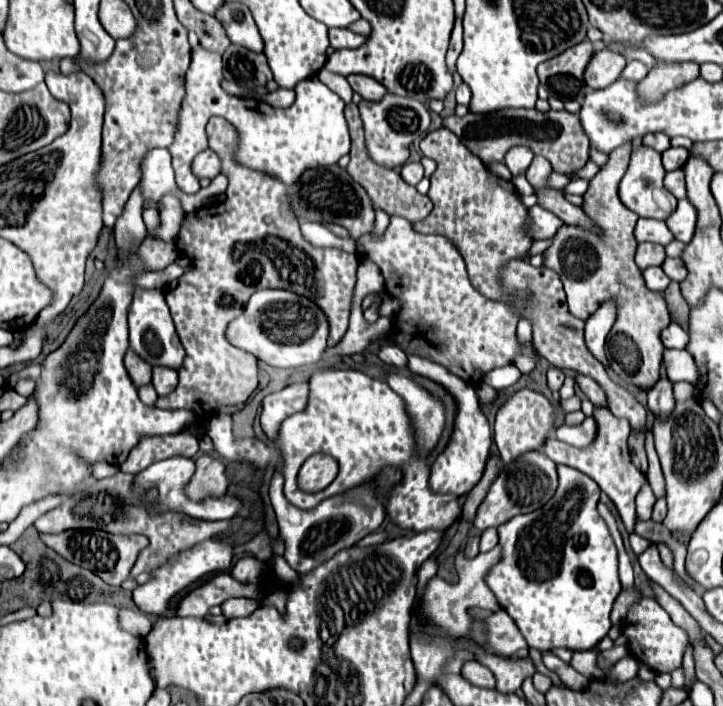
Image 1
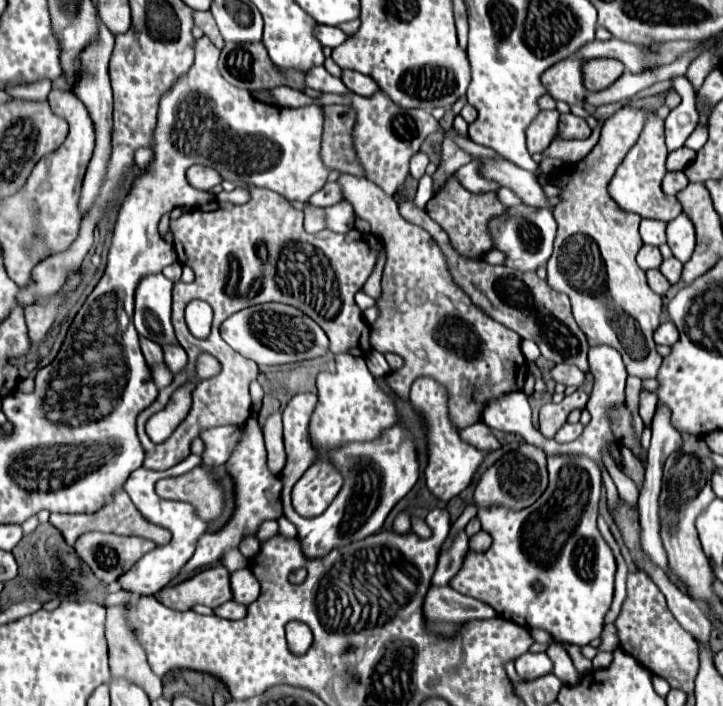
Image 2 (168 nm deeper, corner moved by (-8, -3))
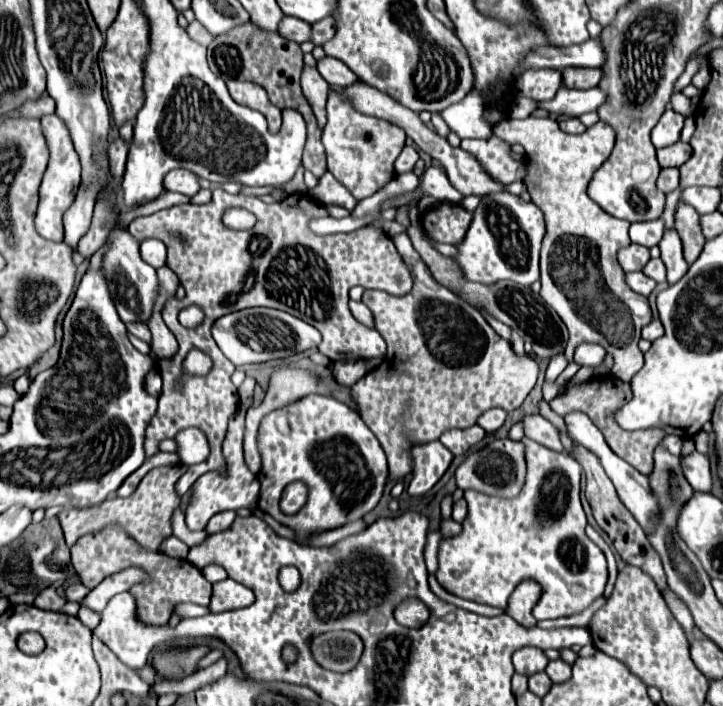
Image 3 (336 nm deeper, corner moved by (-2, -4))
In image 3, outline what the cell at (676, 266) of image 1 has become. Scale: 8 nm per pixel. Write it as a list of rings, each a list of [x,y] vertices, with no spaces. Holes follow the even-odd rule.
[[[660,258],[650,260],[650,262],[644,266],[642,272],[644,272],[646,276],[650,276],[652,280],[656,280],[656,282],[666,282],[666,270],[664,270],[664,262],[662,262]]]

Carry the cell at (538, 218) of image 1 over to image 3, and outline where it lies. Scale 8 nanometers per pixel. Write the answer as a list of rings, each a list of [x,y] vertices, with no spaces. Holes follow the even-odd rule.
[[[510,192],[488,194],[474,210],[470,230],[458,244],[456,262],[460,264],[464,276],[474,282],[492,284],[496,280],[508,278],[516,280],[518,284],[532,284],[540,278],[538,252],[544,232],[544,214],[536,204],[524,202],[520,196]]]

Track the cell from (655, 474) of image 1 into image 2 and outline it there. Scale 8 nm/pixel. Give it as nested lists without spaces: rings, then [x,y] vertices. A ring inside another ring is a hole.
[[[643,391],[640,394],[639,414],[645,424],[651,425],[656,411],[657,396],[655,393]]]

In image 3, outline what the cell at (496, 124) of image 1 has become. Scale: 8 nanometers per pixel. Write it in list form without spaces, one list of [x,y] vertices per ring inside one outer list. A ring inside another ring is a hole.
[[[562,118],[558,124],[568,134],[582,134],[586,130],[586,126],[578,118]]]

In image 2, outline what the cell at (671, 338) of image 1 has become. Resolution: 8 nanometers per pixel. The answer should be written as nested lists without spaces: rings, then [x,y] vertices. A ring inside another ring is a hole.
[[[666,321],[662,323],[656,331],[654,331],[654,341],[658,345],[674,345],[678,341],[678,331],[674,327],[672,321]]]

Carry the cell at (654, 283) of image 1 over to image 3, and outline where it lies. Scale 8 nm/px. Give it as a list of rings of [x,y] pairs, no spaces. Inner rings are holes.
[[[630,272],[630,274],[626,274],[626,282],[628,282],[628,286],[634,292],[638,292],[642,296],[648,296],[654,290],[654,286],[656,286],[656,282],[652,282],[652,278],[648,278],[644,272]]]

